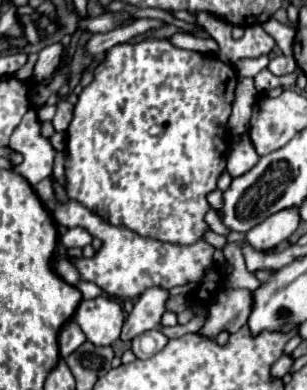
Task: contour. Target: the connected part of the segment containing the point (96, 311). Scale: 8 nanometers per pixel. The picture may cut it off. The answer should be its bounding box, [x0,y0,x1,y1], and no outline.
[73,296,125,346]

